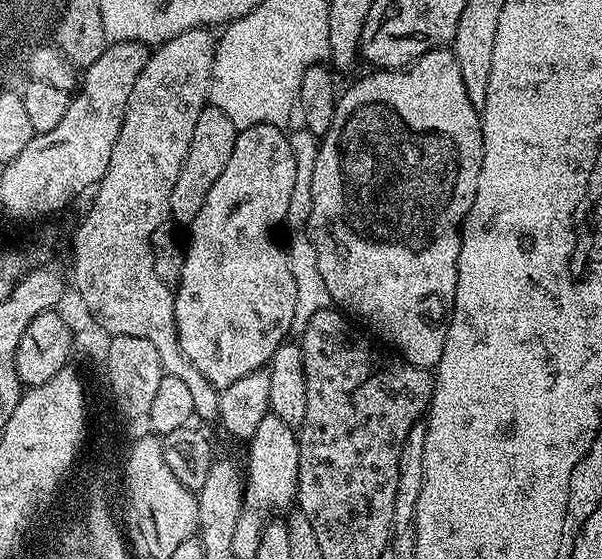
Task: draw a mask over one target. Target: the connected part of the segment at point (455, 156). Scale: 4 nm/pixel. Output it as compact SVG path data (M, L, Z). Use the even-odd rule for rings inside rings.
M442 48L427 52L421 58L416 58L407 68L369 73L373 74L359 79L346 94L344 91L338 97L331 128L327 128L317 147L315 172L311 175L311 216L307 227L309 239L315 248L315 260L319 260L319 276L323 276L323 284L327 284L330 299L358 323L366 322L386 342L384 345L396 351L405 361L432 371L443 356L443 344L447 344L449 317L453 314L455 304L461 226L479 188L479 172L483 164L481 116L478 107L471 104L467 88L463 88L463 76L459 73L459 64L452 49Z

